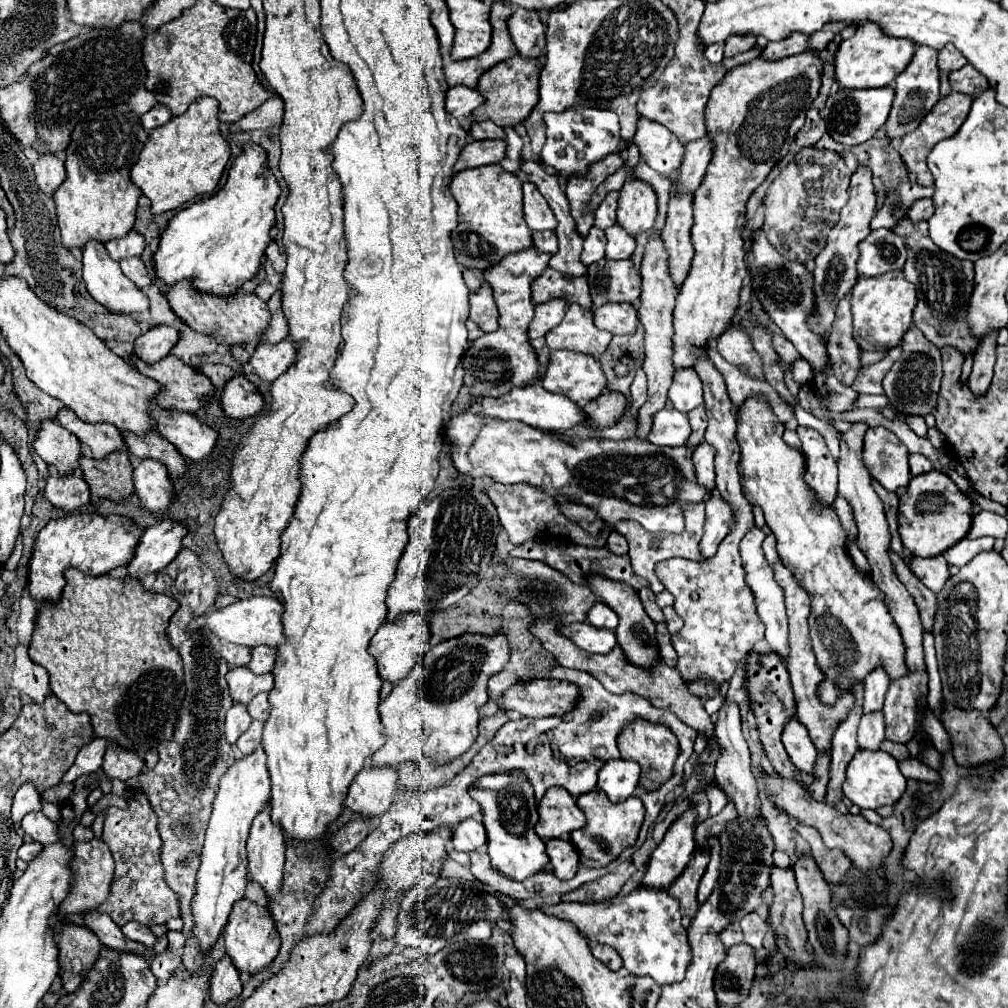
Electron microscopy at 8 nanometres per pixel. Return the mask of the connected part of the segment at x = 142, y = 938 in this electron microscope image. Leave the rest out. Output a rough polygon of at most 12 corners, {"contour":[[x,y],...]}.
{"contour":[[129,921],[123,935],[153,951],[157,937],[149,927]]}

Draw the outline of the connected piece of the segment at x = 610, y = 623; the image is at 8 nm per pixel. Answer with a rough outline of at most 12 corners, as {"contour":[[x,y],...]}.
{"contour":[[597,601],[587,613],[587,623],[613,631],[619,619],[613,609]]}

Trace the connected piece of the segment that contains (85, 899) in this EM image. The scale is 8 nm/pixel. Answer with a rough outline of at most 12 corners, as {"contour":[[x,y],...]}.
{"contour":[[101,839],[75,841],[59,921],[97,909],[109,895],[111,851]]}

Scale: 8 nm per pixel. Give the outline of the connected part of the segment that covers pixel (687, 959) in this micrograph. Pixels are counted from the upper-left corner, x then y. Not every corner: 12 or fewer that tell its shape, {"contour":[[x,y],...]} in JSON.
{"contour":[[639,885],[625,897],[541,905],[631,975],[681,981],[691,963],[679,901]]}

